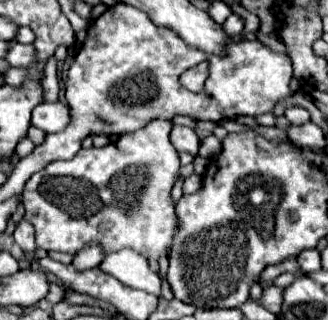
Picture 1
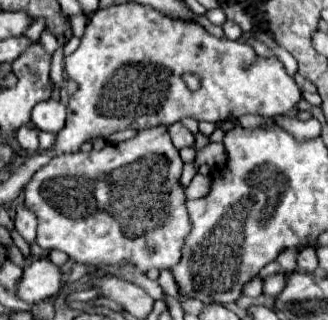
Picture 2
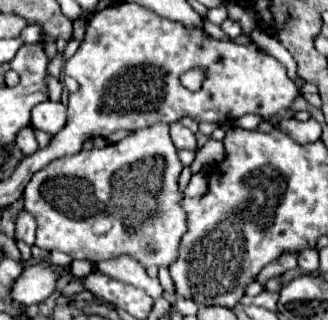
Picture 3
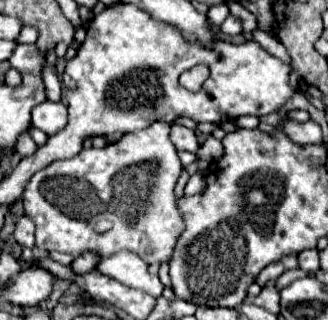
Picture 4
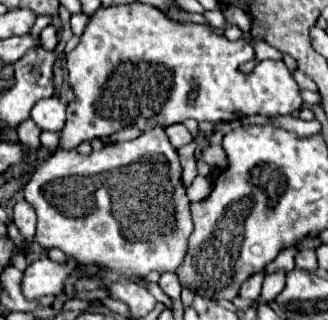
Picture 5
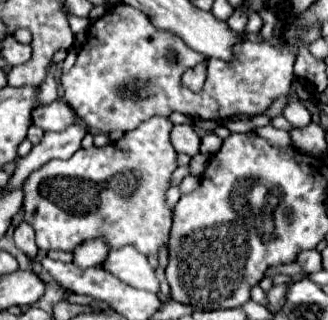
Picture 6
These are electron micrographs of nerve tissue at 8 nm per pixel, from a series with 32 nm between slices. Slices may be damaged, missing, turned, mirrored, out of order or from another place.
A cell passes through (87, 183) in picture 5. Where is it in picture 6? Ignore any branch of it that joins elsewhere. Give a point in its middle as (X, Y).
(118, 192)

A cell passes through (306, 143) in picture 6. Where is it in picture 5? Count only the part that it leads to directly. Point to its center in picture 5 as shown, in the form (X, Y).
(303, 130)

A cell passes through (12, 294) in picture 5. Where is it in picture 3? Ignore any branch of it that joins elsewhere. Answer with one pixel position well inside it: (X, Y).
(1, 279)

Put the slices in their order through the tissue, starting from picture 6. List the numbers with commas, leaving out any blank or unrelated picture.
6, 1, 4, 3, 2, 5

